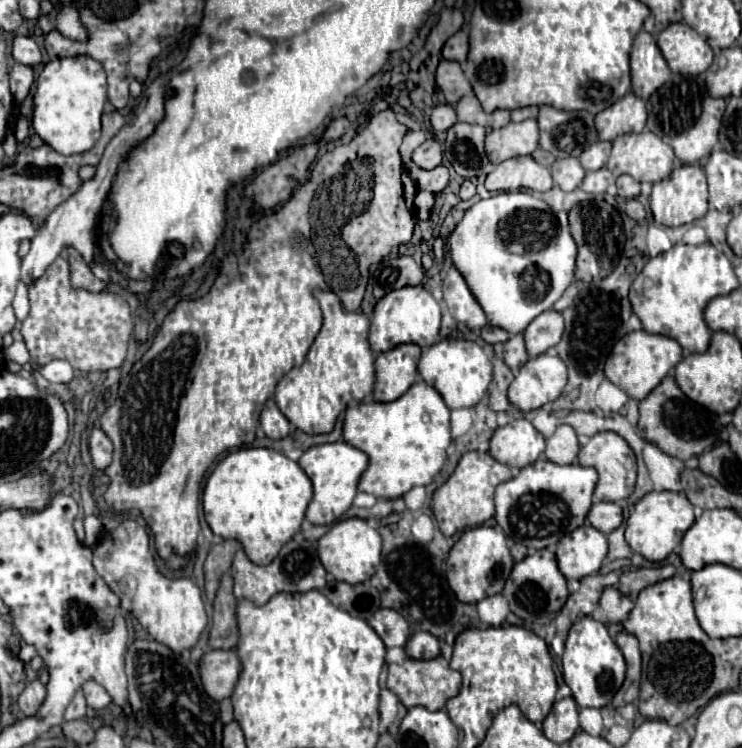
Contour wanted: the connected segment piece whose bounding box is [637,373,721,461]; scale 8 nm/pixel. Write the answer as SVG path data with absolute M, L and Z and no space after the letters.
M669 373L643 401L639 401L639 433L645 441L655 443L663 453L687 461L691 455L713 447L719 441L721 423L715 413L693 403L675 383L675 377Z

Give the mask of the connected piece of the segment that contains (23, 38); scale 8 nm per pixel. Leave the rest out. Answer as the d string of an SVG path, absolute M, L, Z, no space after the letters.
M15 35L13 37L13 59L21 65L33 67L41 61L41 51L29 35Z

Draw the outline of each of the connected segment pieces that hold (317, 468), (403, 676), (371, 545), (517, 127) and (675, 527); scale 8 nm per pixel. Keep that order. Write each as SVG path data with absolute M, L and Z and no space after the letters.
M335 441L307 449L301 455L299 465L313 483L313 499L307 507L305 519L313 525L331 525L351 507L357 493L357 481L367 469L367 455L345 441Z
M435 657L435 659L429 659L429 661L405 659L401 665L393 663L393 665L389 665L389 677L387 677L387 687L399 697L399 701L407 709L421 705L421 707L427 707L429 711L441 709L447 699L457 695L461 683L461 673L453 671L443 657Z
M343 519L343 521L337 521L319 539L317 555L319 555L325 571L331 573L337 581L345 581L345 583L353 583L353 585L363 583L375 573L375 569L381 561L381 537L365 519Z
M525 119L521 123L509 123L503 129L489 131L485 139L485 151L493 165L505 159L531 155L539 147L539 127L535 119Z
M651 491L649 495L641 497L629 519L627 519L627 529L625 529L625 539L629 547L643 555L649 561L663 561L667 555L681 543L683 533L693 525L695 515L693 515L693 505L691 501L677 493L677 491Z

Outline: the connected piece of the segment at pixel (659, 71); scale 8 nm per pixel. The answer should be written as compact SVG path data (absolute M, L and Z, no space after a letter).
M639 31L635 41L633 41L633 49L631 49L631 89L635 95L641 95L641 99L649 99L651 93L661 87L663 83L667 83L671 79L671 69L661 53L661 49L657 47L657 41L651 33L647 31Z

